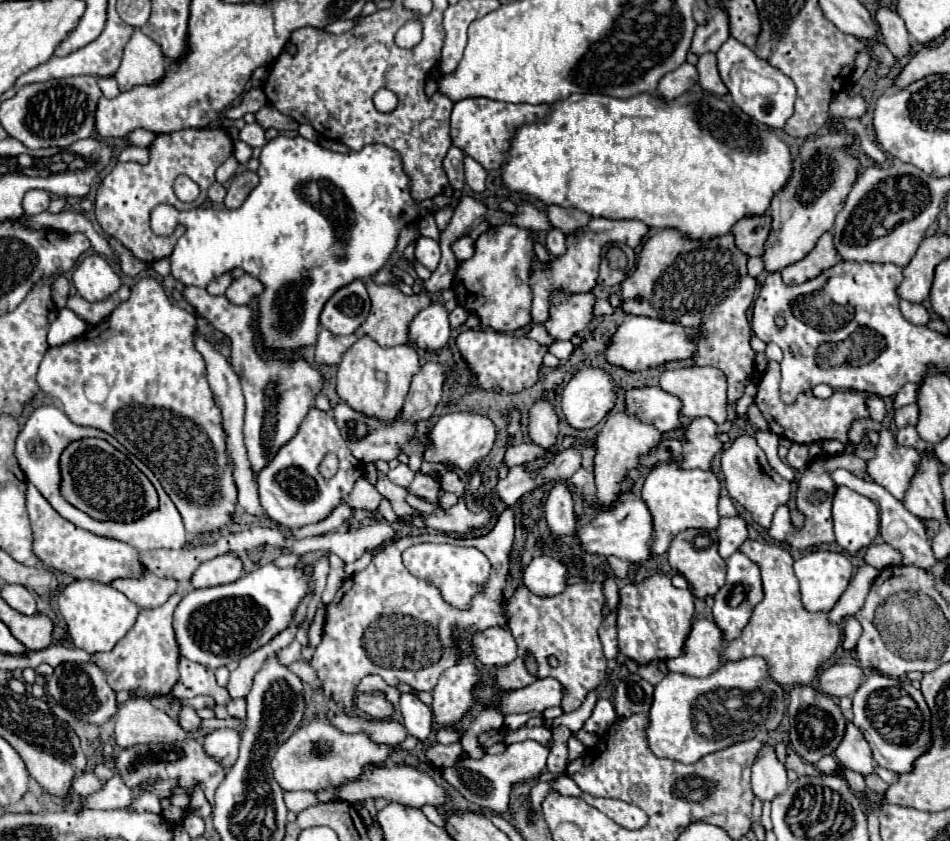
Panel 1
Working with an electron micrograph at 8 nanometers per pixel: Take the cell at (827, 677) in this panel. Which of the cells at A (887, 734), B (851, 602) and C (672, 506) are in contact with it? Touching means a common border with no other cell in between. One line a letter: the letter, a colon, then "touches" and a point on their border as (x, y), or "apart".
A: touches (859, 684)
B: apart
C: apart

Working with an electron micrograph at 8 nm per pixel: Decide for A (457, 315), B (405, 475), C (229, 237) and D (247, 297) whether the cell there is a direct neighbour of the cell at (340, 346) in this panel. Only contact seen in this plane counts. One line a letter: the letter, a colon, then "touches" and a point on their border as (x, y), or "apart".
A: apart
B: apart
C: touches (317, 335)
D: apart

